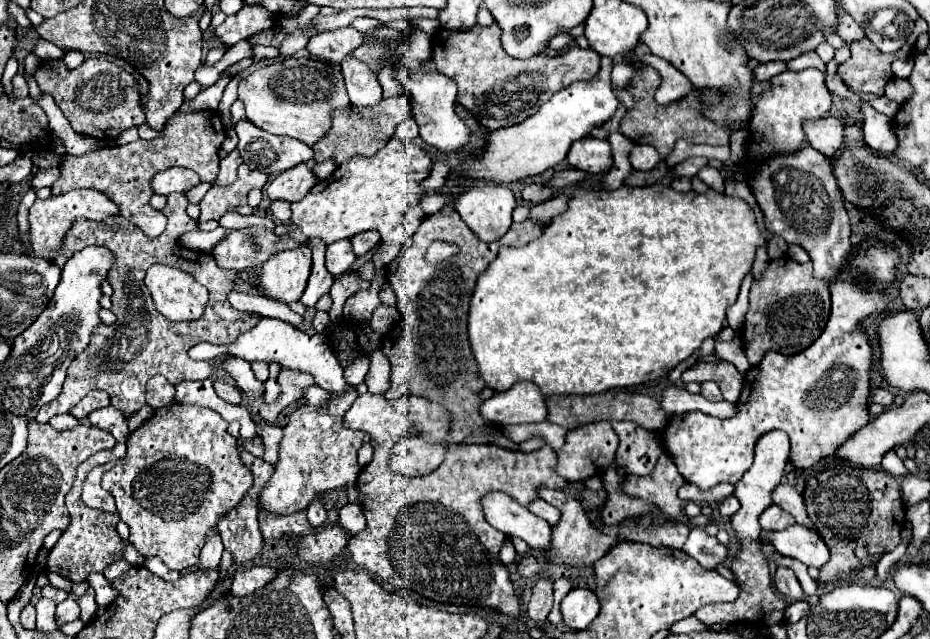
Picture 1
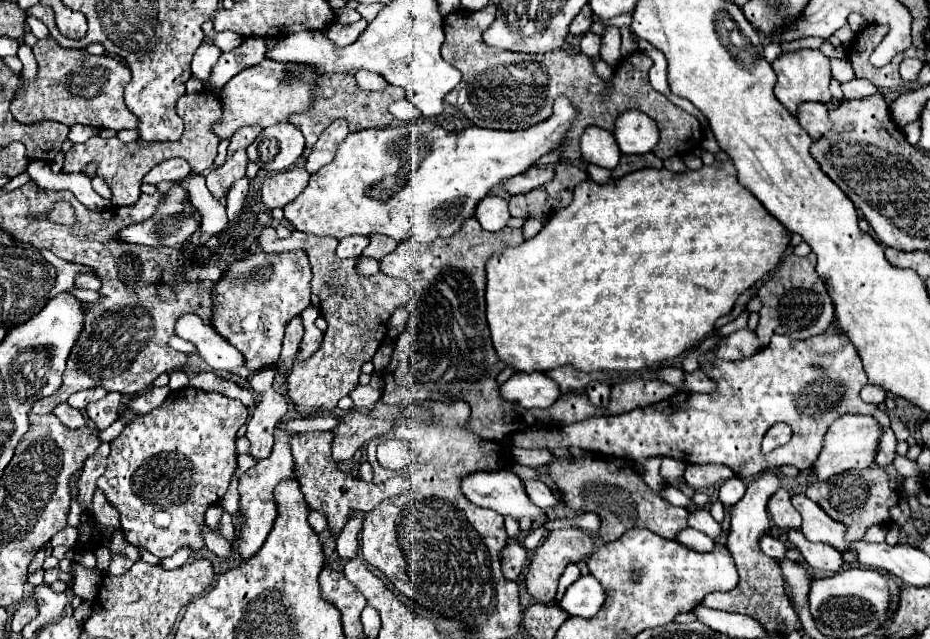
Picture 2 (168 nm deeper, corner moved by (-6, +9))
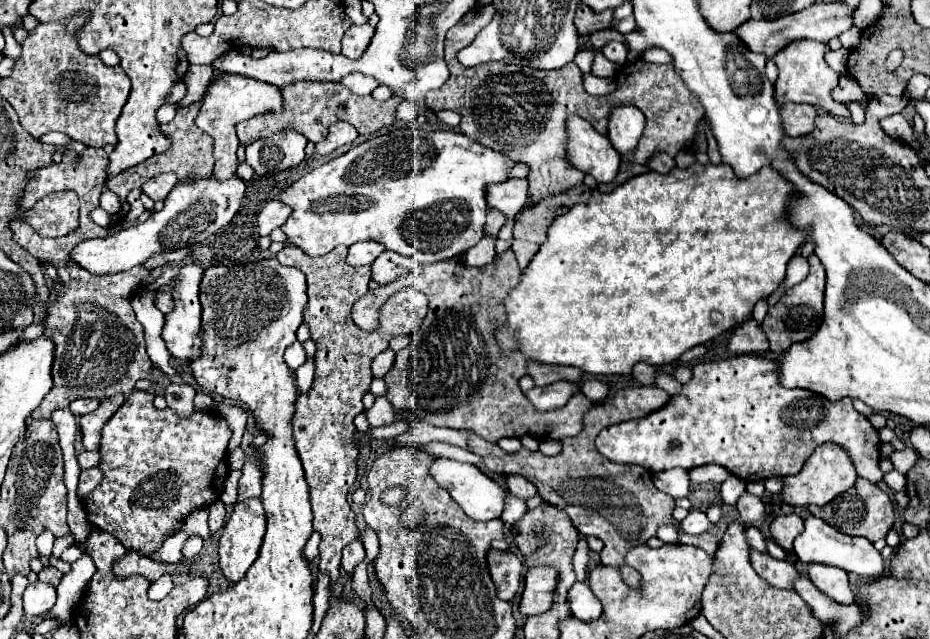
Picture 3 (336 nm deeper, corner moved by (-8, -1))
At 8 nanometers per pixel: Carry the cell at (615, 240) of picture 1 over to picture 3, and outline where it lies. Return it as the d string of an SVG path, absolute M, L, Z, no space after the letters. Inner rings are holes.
M694 163L688 169L672 169L666 175L660 175L656 171L636 175L628 179L624 185L616 187L612 193L600 193L594 191L592 197L586 203L574 205L566 215L560 215L552 227L548 229L548 239L540 247L540 251L532 257L528 267L522 271L520 283L510 289L508 297L504 299L504 311L506 319L502 323L496 323L496 341L502 347L504 353L508 351L524 351L528 359L534 359L538 363L546 365L572 365L578 367L590 375L630 375L632 367L640 361L648 365L664 365L676 361L684 351L688 351L694 345L706 343L714 337L718 337L722 331L728 331L736 325L742 325L744 319L752 313L752 307L766 295L770 295L786 277L786 265L798 251L798 247L806 241L804 231L796 231L786 221L786 207L788 199L792 197L794 189L780 177L780 173L774 173L774 169L766 167L758 173L738 179L734 171L722 163L722 165L700 165Z

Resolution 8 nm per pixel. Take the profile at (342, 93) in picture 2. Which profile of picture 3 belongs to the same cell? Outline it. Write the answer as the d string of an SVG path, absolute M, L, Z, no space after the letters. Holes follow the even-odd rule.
M292 83L282 87L284 95L284 111L282 113L268 113L268 115L258 115L248 121L242 121L236 125L240 145L248 147L252 141L258 137L270 137L274 133L294 129L300 135L304 135L308 141L318 143L328 135L328 127L336 121L346 121L358 129L360 135L372 135L380 131L382 127L390 127L394 123L394 111L398 103L402 101L400 97L392 95L388 101L376 101L370 95L360 97L346 89L342 83Z

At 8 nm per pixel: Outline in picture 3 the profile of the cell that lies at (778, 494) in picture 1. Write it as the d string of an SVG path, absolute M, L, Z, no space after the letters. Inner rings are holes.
M808 515L804 519L806 529L794 539L794 553L798 555L800 561L804 563L826 563L832 567L840 567L848 573L854 573L858 577L872 577L878 579L882 575L886 575L886 563L880 555L880 551L874 549L874 545L864 539L864 537L850 537L846 533L836 531L834 527L830 527L826 521L820 521L814 515Z

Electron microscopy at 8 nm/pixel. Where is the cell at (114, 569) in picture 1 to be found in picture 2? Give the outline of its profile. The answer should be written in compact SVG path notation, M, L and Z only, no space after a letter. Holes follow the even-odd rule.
M101 546L95 551L97 563L96 568L100 571L107 571L111 561L110 550L106 546Z

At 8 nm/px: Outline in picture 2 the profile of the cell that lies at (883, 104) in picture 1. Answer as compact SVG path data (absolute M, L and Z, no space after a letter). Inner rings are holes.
M852 79L852 81L846 81L842 83L842 91L844 91L844 97L846 99L858 99L858 97L868 97L876 91L876 87L870 83L870 81L864 81L864 79Z

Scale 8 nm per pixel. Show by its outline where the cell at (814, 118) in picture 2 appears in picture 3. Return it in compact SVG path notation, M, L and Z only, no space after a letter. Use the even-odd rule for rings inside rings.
M788 103L780 107L780 113L782 113L782 127L788 133L788 137L802 137L806 133L812 133L816 121L816 109L812 105Z

